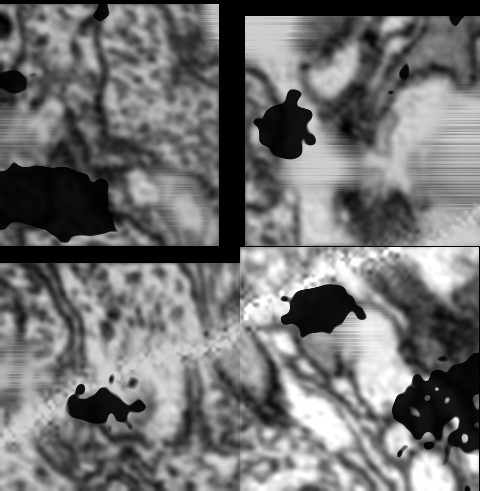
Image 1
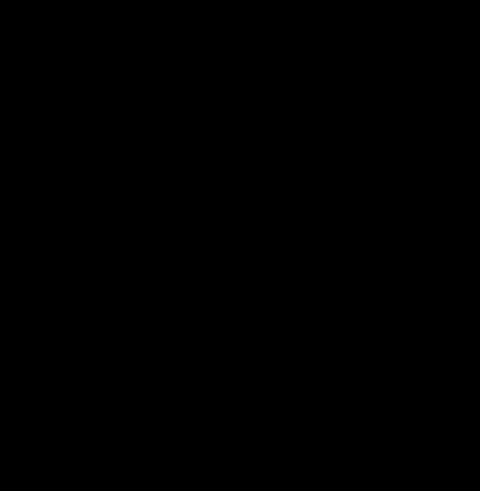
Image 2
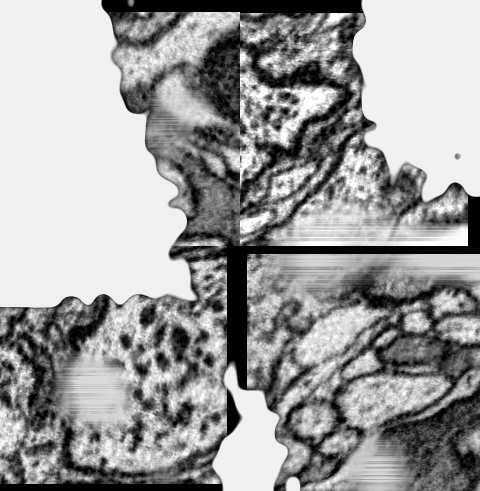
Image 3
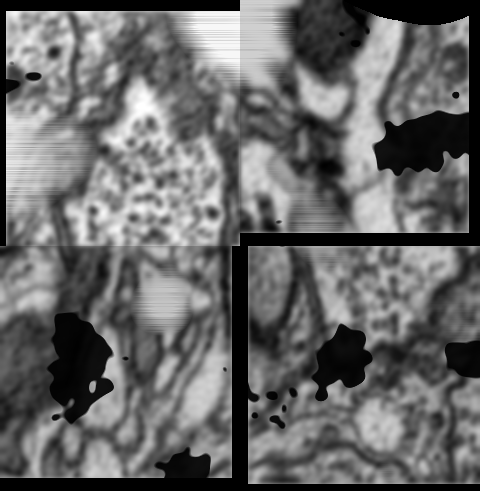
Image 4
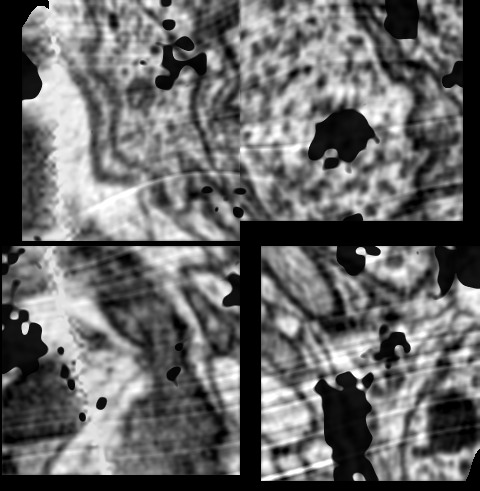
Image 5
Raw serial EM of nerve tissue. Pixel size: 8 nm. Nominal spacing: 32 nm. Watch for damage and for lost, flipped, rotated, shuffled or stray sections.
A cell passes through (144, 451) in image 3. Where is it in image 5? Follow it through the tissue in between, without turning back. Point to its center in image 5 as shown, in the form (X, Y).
(306, 111)

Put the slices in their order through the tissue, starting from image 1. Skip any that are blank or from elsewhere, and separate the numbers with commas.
1, 3, 4, 5

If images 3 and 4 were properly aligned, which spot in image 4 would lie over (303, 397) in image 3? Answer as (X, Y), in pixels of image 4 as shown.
(147, 436)

